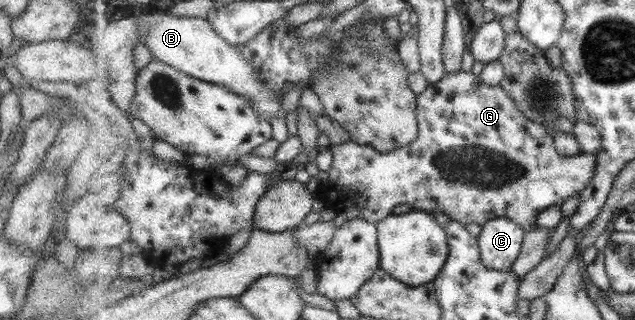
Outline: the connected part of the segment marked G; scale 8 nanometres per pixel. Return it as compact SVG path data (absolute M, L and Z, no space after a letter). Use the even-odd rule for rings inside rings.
M471 71L448 72L448 76L438 81L437 84L429 84L426 90L418 96L418 122L420 133L416 141L385 154L379 153L379 150L376 150L375 147L363 146L353 140L330 146L334 162L328 172L327 180L320 182L319 192L316 196L323 201L325 208L335 210L337 214L345 215L346 221L355 220L355 218L365 218L371 222L378 223L383 218L393 214L397 204L409 204L412 209L426 211L431 215L433 212L443 212L443 214L450 216L452 220L463 223L463 226L473 224L473 222L483 226L490 220L495 220L495 218L507 217L515 221L526 232L529 232L541 227L537 224L537 217L539 217L540 211L547 210L551 206L561 206L571 196L580 194L583 188L595 178L595 169L598 168L596 166L598 164L596 154L582 153L573 157L561 155L555 145L554 137L549 136L549 132L545 130L543 124L537 124L527 118L523 114L523 110L519 110L519 106L515 104L514 100L507 95L507 92L501 86L488 86L482 82L479 75L475 76Z

